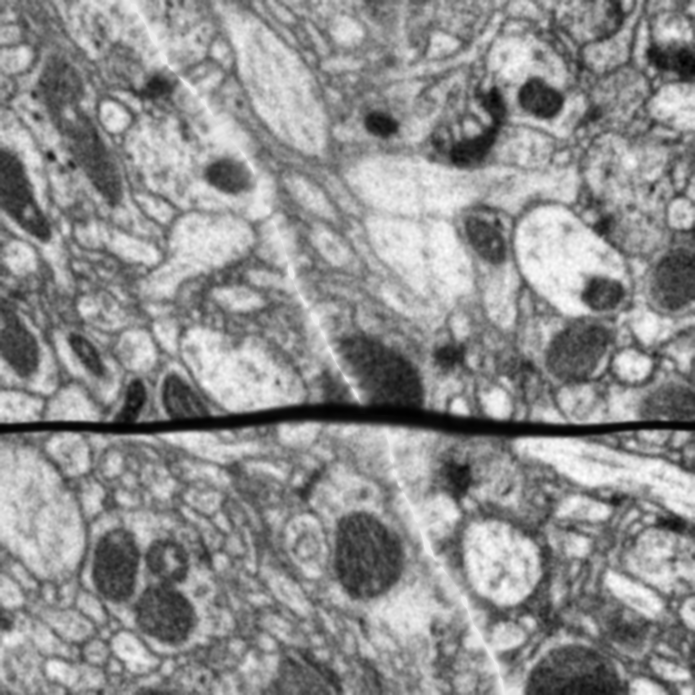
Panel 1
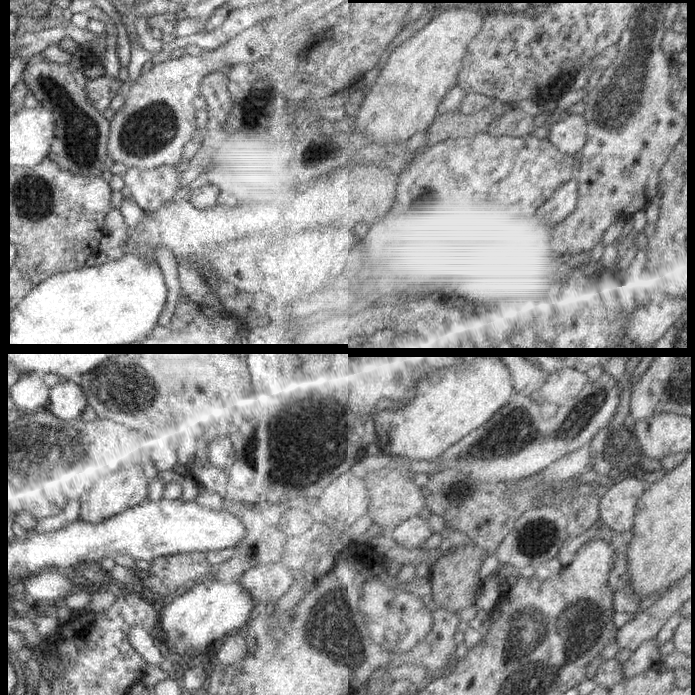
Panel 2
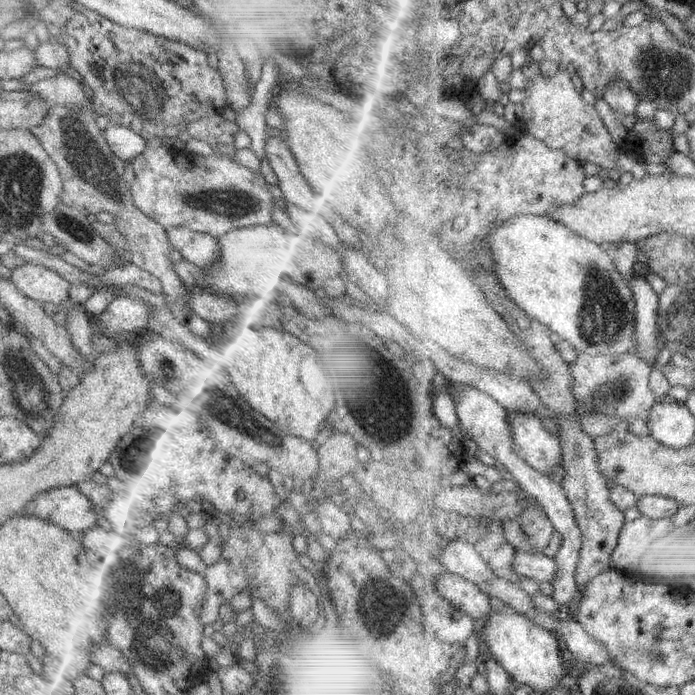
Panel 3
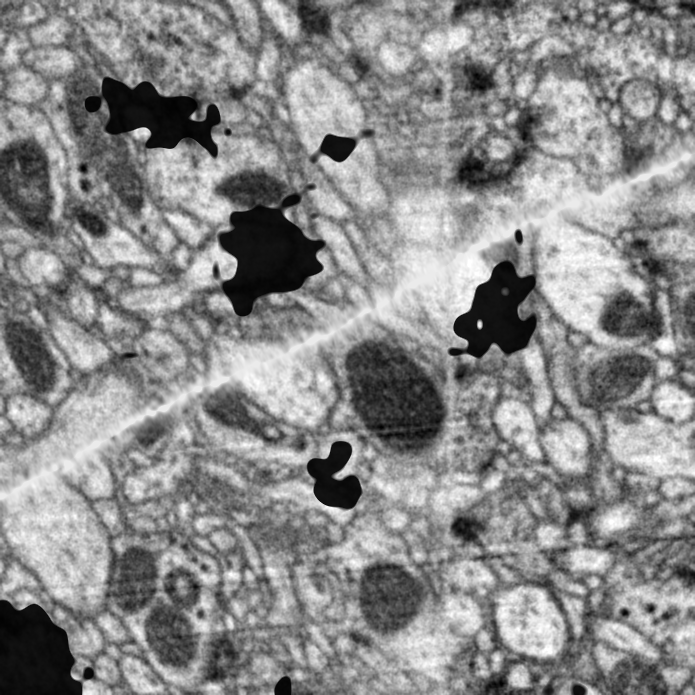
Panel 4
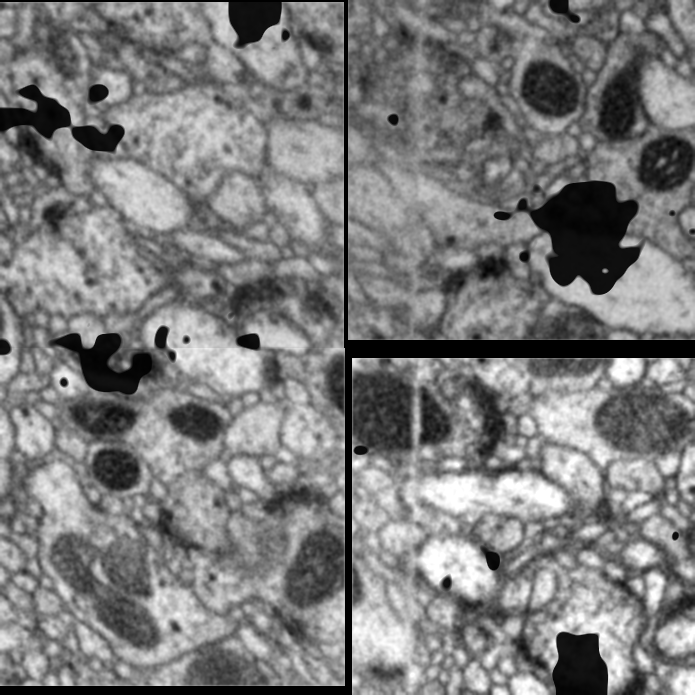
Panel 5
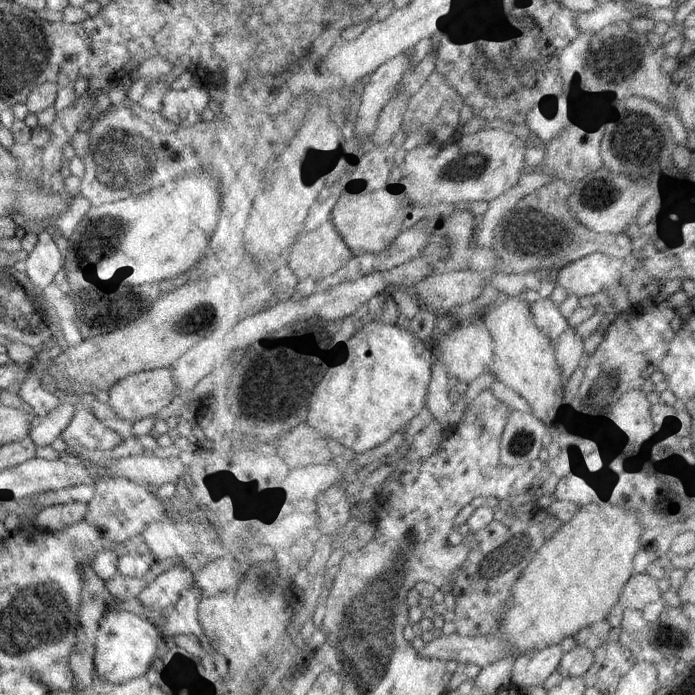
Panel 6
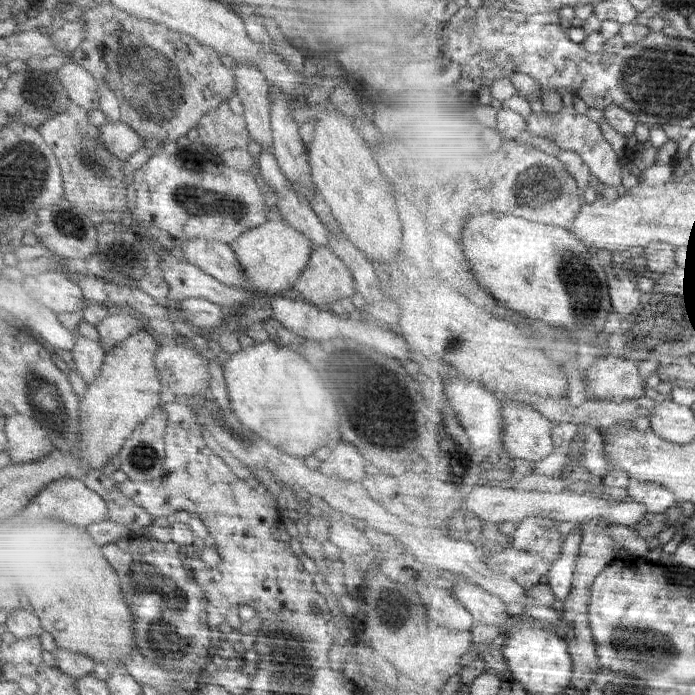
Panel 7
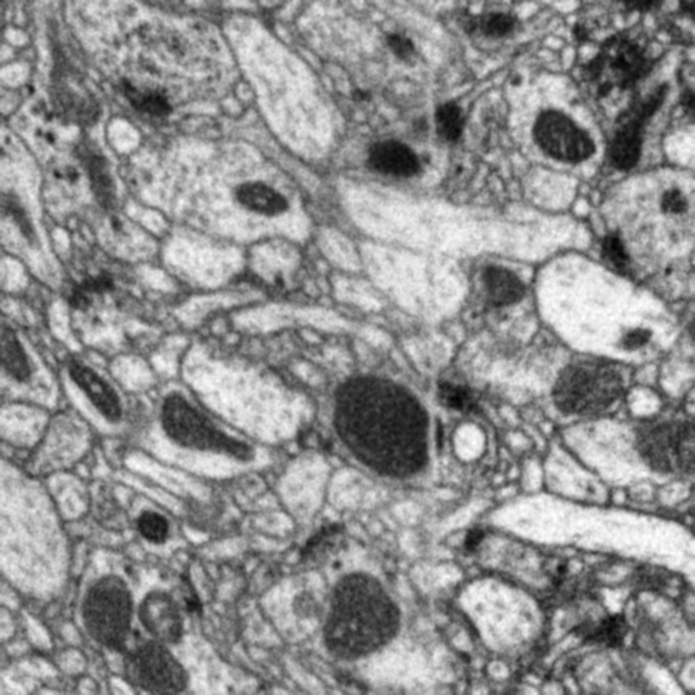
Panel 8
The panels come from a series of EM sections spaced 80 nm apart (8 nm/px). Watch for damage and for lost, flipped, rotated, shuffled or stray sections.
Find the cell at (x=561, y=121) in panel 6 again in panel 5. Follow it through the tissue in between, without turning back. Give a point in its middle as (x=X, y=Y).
(x=114, y=85)

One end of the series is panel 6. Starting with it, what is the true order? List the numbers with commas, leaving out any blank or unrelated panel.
6, 7, 3, 4, 1, 8, 2, 5

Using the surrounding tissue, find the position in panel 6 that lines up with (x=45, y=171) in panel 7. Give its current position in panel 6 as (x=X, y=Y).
(x=615, y=145)

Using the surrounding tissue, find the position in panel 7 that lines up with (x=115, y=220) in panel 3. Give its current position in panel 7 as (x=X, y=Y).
(x=116, y=223)

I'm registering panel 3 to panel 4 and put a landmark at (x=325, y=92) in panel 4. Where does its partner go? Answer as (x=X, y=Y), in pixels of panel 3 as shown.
(x=305, y=107)

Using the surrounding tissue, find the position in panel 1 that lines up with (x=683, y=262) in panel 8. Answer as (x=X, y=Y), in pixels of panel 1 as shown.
(x=660, y=217)

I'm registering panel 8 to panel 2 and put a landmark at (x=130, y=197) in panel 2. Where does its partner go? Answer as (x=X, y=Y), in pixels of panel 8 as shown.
(x=580, y=203)

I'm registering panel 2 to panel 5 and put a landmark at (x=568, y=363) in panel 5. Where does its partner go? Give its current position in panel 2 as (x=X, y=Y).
(x=125, y=394)

